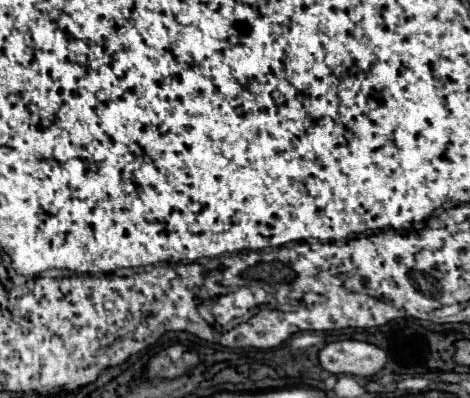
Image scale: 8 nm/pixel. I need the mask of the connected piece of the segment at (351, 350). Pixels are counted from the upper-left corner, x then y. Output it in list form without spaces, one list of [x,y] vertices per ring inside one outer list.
[[[334,341],[334,343],[328,343],[326,347],[320,349],[318,353],[318,359],[320,359],[320,365],[334,373],[334,375],[364,375],[364,377],[372,377],[376,371],[380,371],[386,363],[386,353],[376,347],[376,345],[370,345],[370,343],[364,343],[364,341]]]

